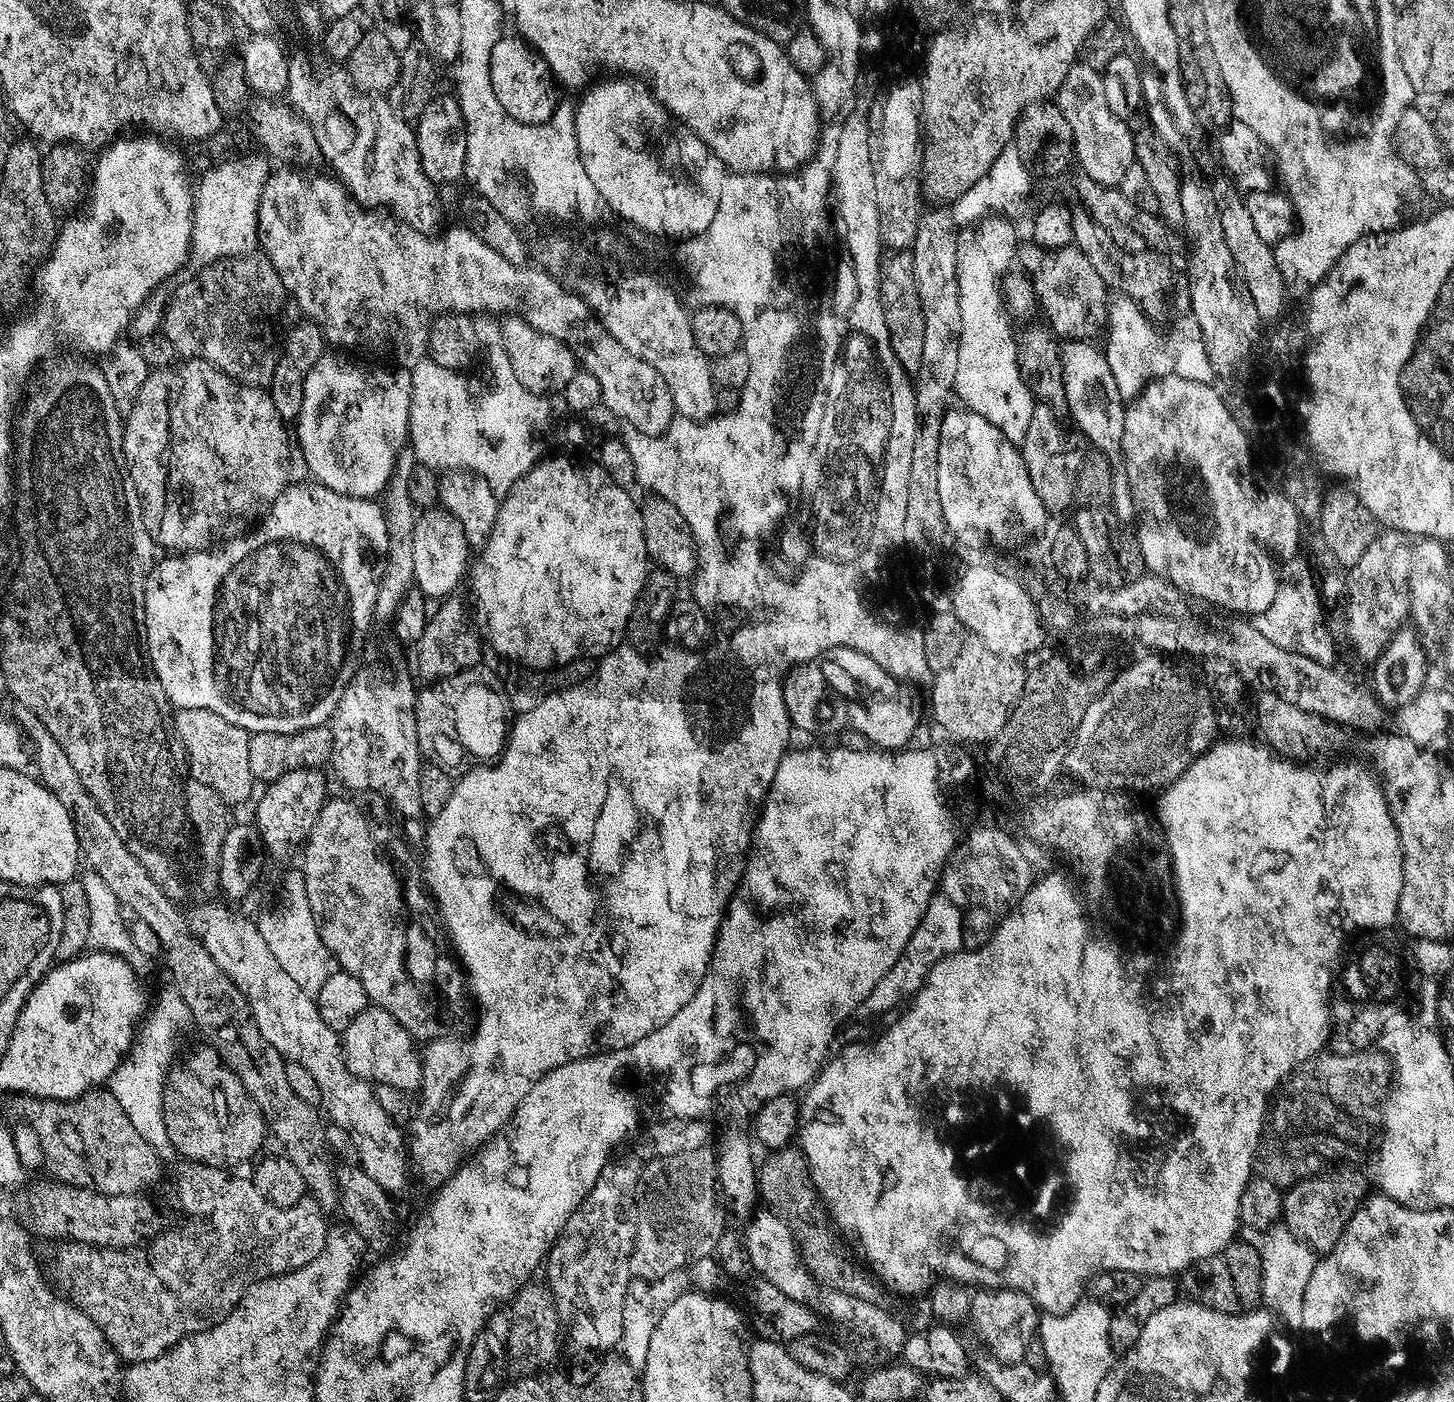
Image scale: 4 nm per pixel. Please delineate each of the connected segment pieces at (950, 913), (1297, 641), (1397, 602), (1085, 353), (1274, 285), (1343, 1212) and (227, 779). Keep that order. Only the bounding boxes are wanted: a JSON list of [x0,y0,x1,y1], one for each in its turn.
[[855,894,964,1018],[1250,554,1337,666],[1344,530,1413,664],[1060,340,1126,461],[1212,180,1290,321],[1282,1166,1370,1254],[174,708,254,806]]

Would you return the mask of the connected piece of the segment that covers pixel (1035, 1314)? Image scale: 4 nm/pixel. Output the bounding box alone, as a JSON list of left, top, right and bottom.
[968,1288,1041,1364]

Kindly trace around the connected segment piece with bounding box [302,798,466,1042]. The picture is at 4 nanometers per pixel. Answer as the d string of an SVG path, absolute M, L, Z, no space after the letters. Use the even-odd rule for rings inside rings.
M329 798L325 800L322 810L318 814L318 822L314 822L307 840L302 845L302 853L304 852L302 871L306 886L306 898L310 902L310 914L314 914L314 922L318 926L318 934L324 945L331 950L333 961L343 971L358 978L358 982L362 982L362 990L366 990L369 1001L377 1008L390 1010L390 1014L394 1014L394 1018L398 1018L400 1025L412 1035L413 1040L417 1042L438 1040L441 1036L449 1035L453 1031L452 1027L455 1026L456 1019L460 1016L460 1007L464 1004L464 996L466 1000L466 976L446 943L445 933L438 923L437 909L434 907L434 901L426 887L426 881L417 857L416 860L412 857L411 850L407 848L409 845L399 835L396 837L386 824L368 817L366 813L352 804L351 799L335 800L335 798Z

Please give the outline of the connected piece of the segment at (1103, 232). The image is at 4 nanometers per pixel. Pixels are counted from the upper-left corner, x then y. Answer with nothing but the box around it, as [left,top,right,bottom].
[1072,207,1172,322]

